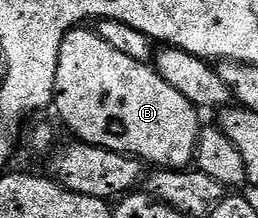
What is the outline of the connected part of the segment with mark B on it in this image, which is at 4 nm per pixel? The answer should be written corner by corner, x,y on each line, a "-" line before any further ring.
90,28
69,30
60,44
60,60
56,64
56,88
54,89
53,109
58,109
62,122
75,135
79,142
87,142
100,148
108,148
112,152
131,154
143,164
154,168
181,170
189,167
194,160
200,125
199,111
174,91
170,85
164,84
153,65
137,62
124,52
116,52
112,44
100,40
100,36

